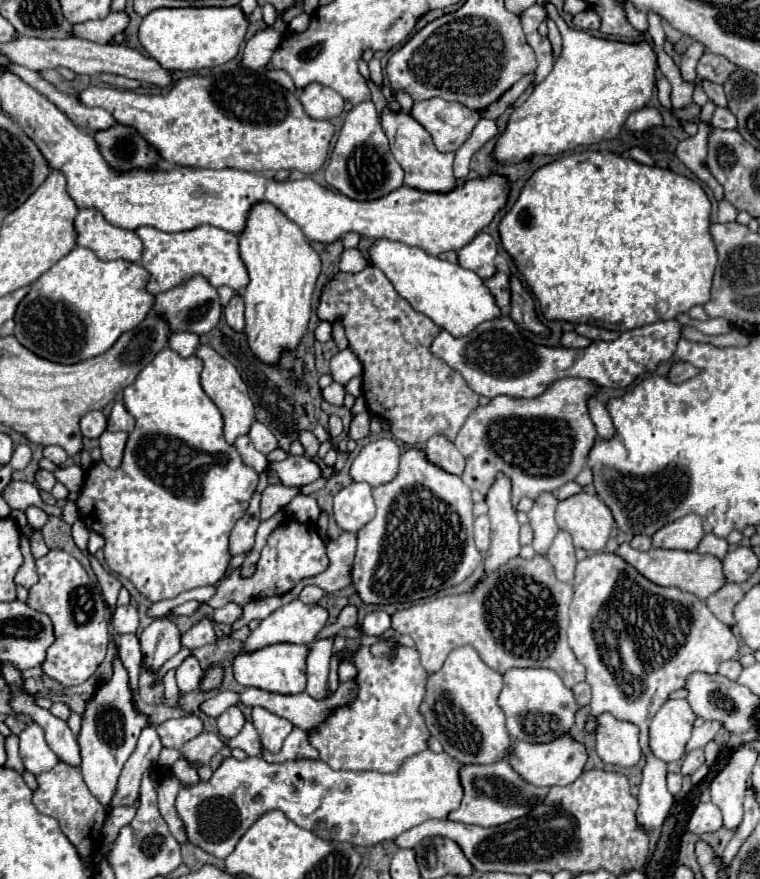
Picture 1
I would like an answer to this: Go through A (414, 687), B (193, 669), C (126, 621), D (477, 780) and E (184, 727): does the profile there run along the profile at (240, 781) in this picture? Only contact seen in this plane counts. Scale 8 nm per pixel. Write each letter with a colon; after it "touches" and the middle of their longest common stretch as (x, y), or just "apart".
A: touches (370, 769)
B: apart
C: apart
D: touches (462, 791)
E: apart

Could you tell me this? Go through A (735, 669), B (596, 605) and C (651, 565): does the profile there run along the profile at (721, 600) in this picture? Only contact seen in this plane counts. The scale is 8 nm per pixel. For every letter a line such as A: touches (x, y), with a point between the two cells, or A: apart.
A: apart
B: touches (716, 616)
C: touches (715, 591)

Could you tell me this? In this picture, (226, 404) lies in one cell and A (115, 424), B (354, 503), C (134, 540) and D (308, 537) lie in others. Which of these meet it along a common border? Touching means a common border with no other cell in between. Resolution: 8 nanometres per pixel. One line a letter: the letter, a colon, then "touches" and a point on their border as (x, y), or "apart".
A: apart
B: apart
C: touches (212, 400)
D: apart

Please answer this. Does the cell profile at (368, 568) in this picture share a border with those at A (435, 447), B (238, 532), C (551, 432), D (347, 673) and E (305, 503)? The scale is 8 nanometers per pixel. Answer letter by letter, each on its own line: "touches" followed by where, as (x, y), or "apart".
A: touches (438, 464)
B: apart
C: touches (464, 482)
D: apart
E: apart

